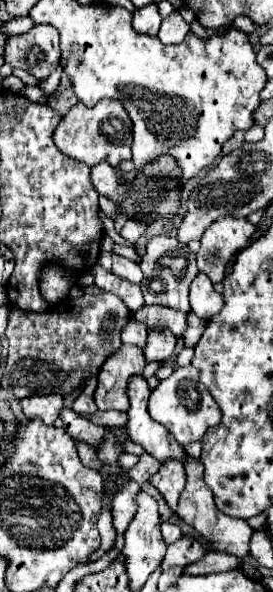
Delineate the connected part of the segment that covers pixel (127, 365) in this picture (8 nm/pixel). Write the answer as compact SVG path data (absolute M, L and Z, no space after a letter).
M123 344L99 370L99 386L95 390L95 404L99 410L127 412L127 380L133 374L143 374L145 356L137 346Z

